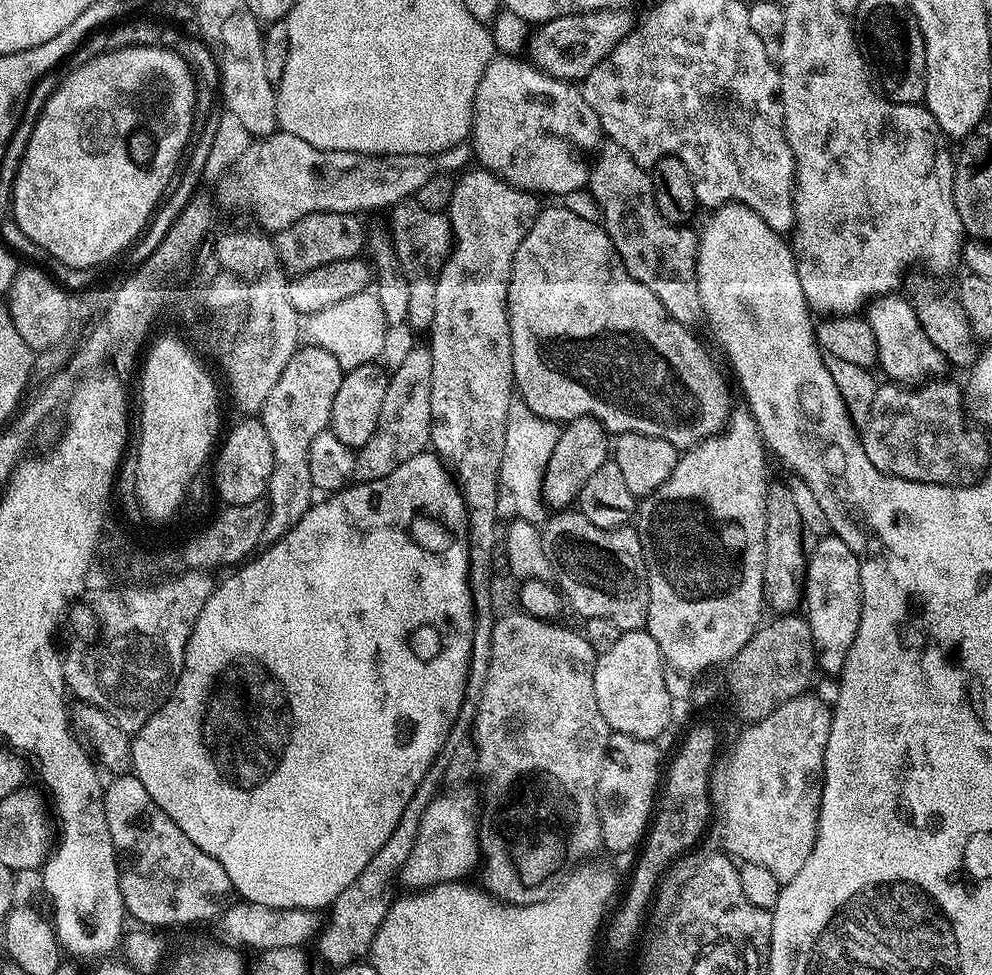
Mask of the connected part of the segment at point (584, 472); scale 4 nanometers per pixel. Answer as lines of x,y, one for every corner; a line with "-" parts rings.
593,416
569,421
560,431
554,452
546,463
544,481
541,484
543,502
552,510
568,510
579,501
582,486
590,474
598,470
610,458
610,436

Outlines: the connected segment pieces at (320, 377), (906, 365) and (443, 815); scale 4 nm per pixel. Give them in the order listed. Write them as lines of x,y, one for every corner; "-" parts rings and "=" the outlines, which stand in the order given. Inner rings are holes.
301,346
286,362
286,370
282,370
282,378
274,382
274,390
270,390
270,398
261,406
258,419
266,426
266,435
270,438
270,446
274,446
274,470
270,474
270,482
266,499
268,517
266,526
262,526
262,541
265,545
273,544
282,534
286,534
306,514
306,510
314,503
314,489
310,482
310,442
314,442
317,434
322,434
330,425
330,410
334,410
334,397
338,395
338,386
342,386
345,369
338,366
338,358
326,350
315,346
=
900,294
877,296
866,308
866,319
870,330
874,330
874,342
878,342
878,368
884,371
889,381
905,386
916,386
933,378
945,375
944,356
926,338
916,317
916,310
=
448,794
452,796
437,795
435,800
426,806
422,814
422,822
418,826
418,838
414,838
414,850
410,850
410,858
400,867
398,877
401,885
405,884
408,890
423,890
432,888
436,884
451,884
463,881
463,876
472,868
472,863
478,860
478,844
474,839
474,808
468,805
464,794

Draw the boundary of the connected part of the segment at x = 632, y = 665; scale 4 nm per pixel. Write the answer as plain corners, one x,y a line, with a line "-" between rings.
646,630
638,632
621,632
618,642
610,650
597,655
594,670
594,698
598,698
598,710
602,710
602,718
606,718
612,732
621,732
630,738
659,741
659,736
668,728
672,720
674,701
666,690
664,677
664,659
658,650
658,642

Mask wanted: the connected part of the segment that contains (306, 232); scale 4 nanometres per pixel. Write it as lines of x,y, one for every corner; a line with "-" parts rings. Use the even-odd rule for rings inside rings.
315,212
306,214
306,218
298,218
298,222
275,233
280,263
289,273
299,274
326,266
326,262
357,259
366,248
366,228
360,225
360,220
359,215
351,212

